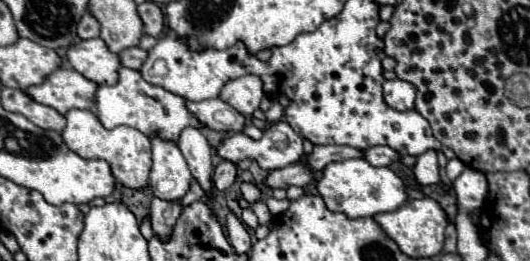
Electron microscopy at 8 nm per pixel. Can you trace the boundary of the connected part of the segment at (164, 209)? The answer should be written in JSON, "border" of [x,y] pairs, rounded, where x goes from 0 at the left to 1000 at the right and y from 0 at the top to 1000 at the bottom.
{"border":[[[291,755],[287,785],[283,785],[283,831],[287,831],[287,877],[298,908],[313,916],[325,877],[332,839],[343,816],[343,778],[340,770],[309,770]]]}

